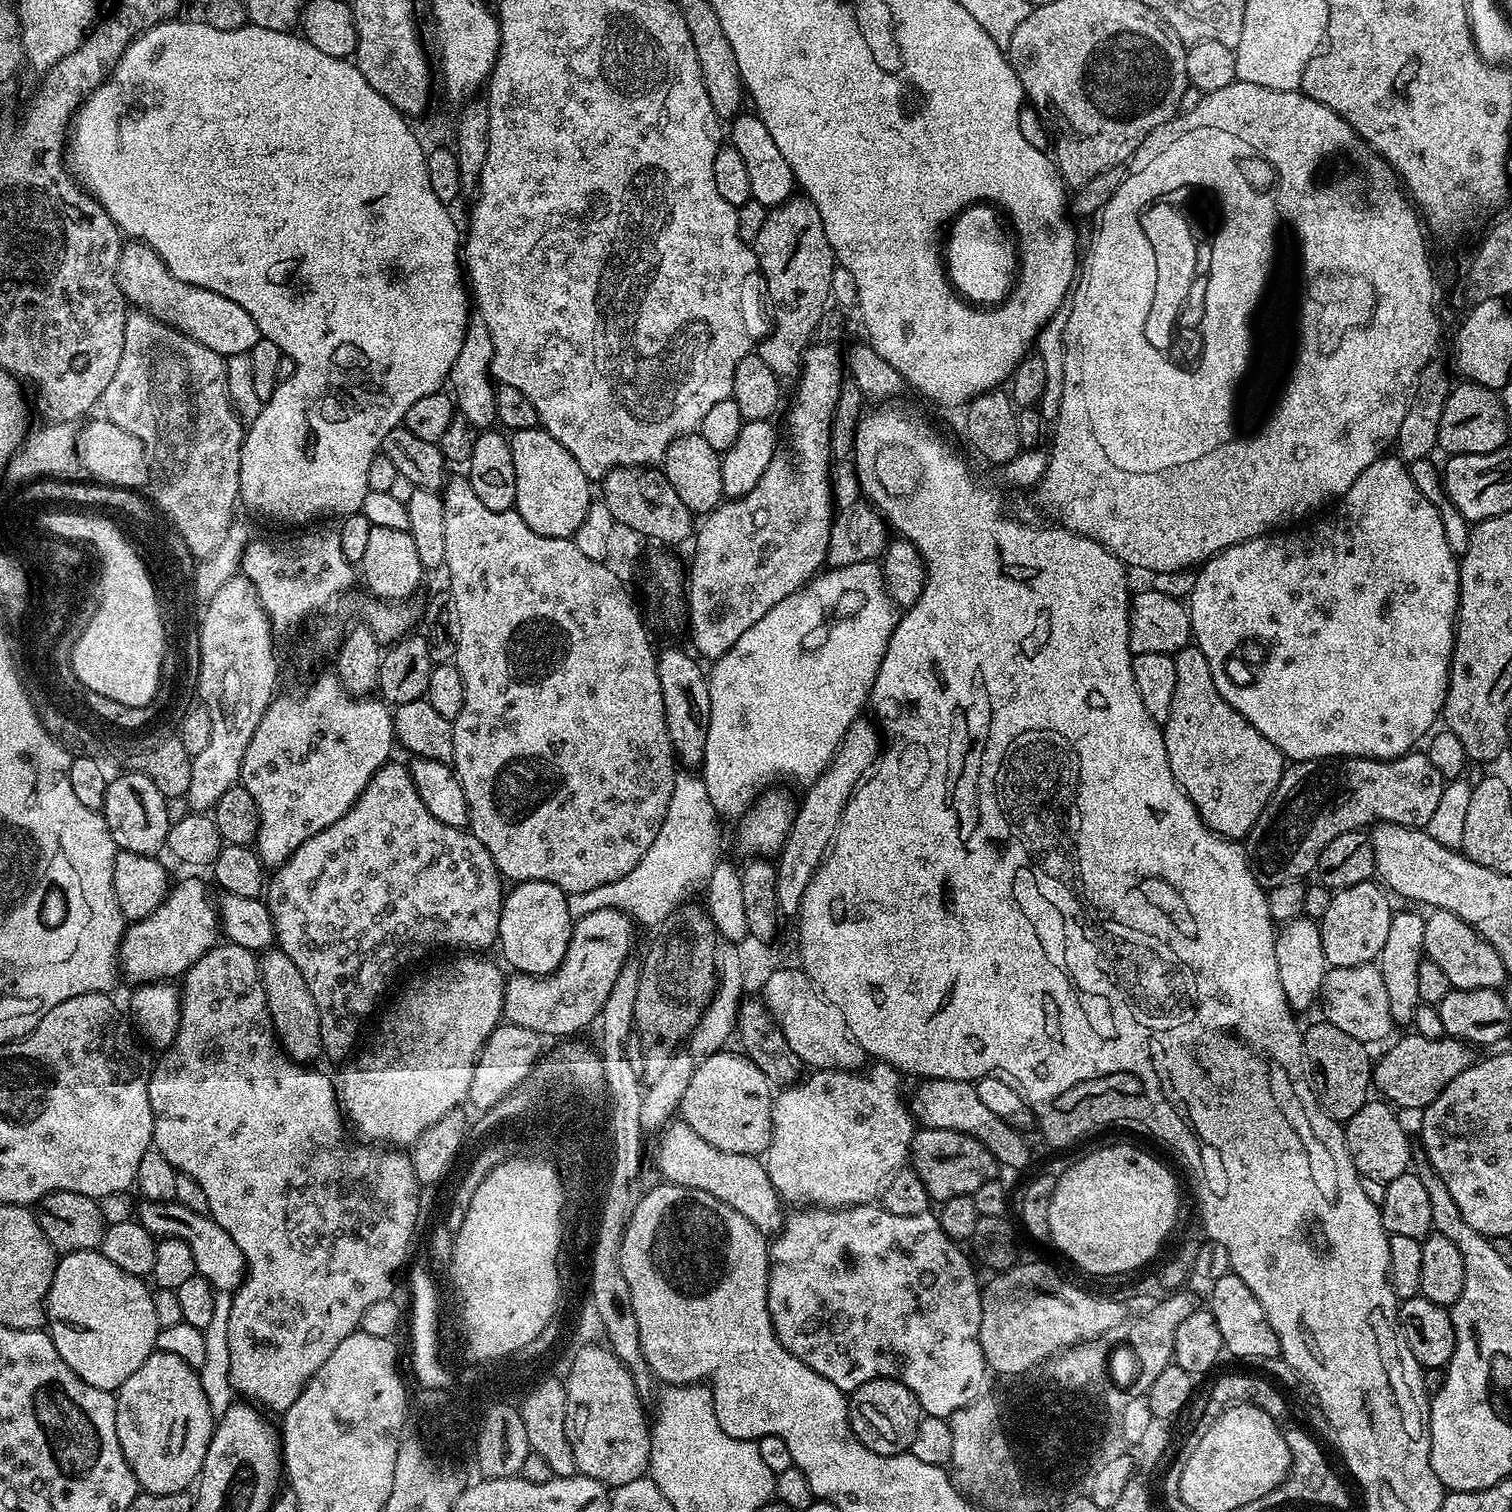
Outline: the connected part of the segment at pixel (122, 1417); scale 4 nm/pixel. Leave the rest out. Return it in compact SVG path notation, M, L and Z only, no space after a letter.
M157 1350L150 1354L150 1358L146 1358L146 1362L142 1362L142 1366L138 1366L138 1370L134 1370L134 1374L130 1374L130 1378L126 1378L126 1382L122 1382L122 1386L115 1393L115 1398L118 1442L122 1446L122 1454L134 1474L137 1485L143 1491L154 1494L155 1496L169 1496L175 1492L188 1492L197 1483L200 1471L204 1468L206 1450L210 1446L214 1431L214 1417L210 1410L210 1402L206 1402L206 1390L202 1390L199 1371L190 1366L186 1366L186 1362L182 1362L182 1358L177 1358L174 1354L166 1354Z

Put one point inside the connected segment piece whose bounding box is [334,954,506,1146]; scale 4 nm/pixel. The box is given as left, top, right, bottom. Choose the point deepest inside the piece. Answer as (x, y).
(419, 1067)

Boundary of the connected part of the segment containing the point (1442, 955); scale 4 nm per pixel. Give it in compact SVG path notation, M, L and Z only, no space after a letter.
M1437 908L1424 916L1424 955L1429 960L1438 962L1442 974L1451 982L1453 988L1462 990L1482 990L1483 988L1503 989L1505 986L1504 963L1498 958L1498 950L1478 934L1458 914L1450 914Z

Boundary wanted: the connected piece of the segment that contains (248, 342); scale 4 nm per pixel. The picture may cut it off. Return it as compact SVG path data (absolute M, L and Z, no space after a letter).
M128 242L120 249L120 289L124 291L125 301L137 309L149 312L155 320L160 320L172 328L185 332L194 342L210 346L222 357L249 353L261 340L261 334L254 318L230 298L214 294L202 286L190 286L174 274L158 258L156 251L148 244Z

